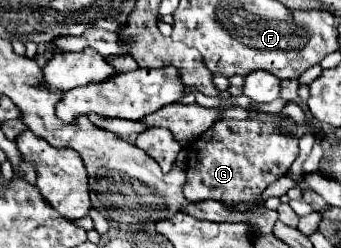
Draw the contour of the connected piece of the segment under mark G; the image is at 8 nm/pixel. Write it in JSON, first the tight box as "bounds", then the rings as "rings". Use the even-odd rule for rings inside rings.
{"bounds":[183,119,299,205],"rings":[[[223,119],[191,145],[183,195],[191,203],[207,199],[217,199],[225,205],[251,201],[259,197],[269,183],[283,177],[297,155],[299,141],[293,137],[293,133],[283,131],[279,123],[259,119]]]}

